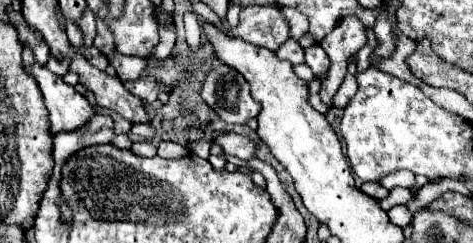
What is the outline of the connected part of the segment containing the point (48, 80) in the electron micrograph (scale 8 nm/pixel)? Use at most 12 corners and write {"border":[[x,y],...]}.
{"border":[[33,62],[37,80],[49,110],[49,132],[73,132],[93,114],[93,106],[61,76]]}

